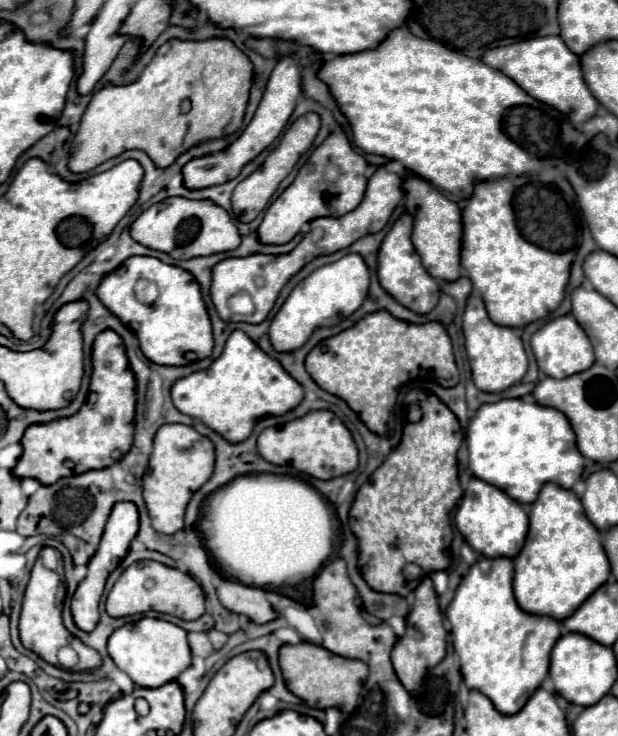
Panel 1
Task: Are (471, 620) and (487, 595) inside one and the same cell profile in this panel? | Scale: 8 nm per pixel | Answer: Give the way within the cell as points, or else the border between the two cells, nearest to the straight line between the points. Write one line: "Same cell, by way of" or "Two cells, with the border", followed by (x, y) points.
Same cell, by way of (476, 610)

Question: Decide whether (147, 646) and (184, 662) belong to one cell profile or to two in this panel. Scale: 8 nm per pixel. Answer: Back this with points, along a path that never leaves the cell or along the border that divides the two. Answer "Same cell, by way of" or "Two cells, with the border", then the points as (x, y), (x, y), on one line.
Same cell, by way of (147, 651)

